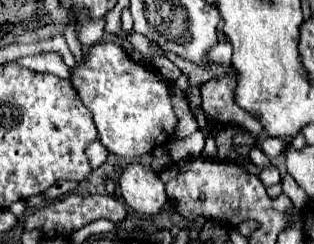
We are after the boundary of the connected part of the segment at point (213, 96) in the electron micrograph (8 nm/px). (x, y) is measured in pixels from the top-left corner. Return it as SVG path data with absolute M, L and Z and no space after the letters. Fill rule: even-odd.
M232 73L206 81L200 87L202 109L204 109L206 117L210 119L212 127L222 127L222 125L234 123L234 125L240 125L252 133L252 119L232 99L234 87L236 87L236 77Z

